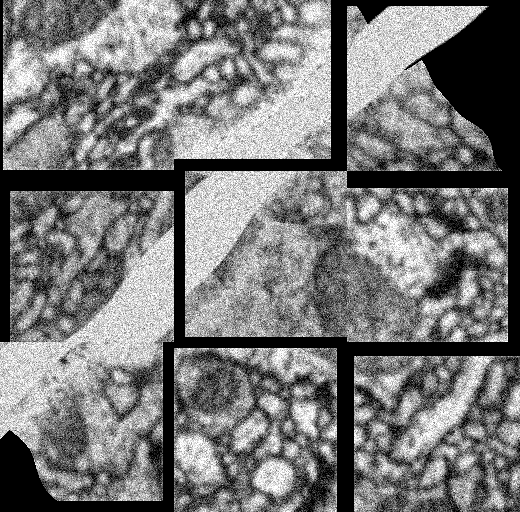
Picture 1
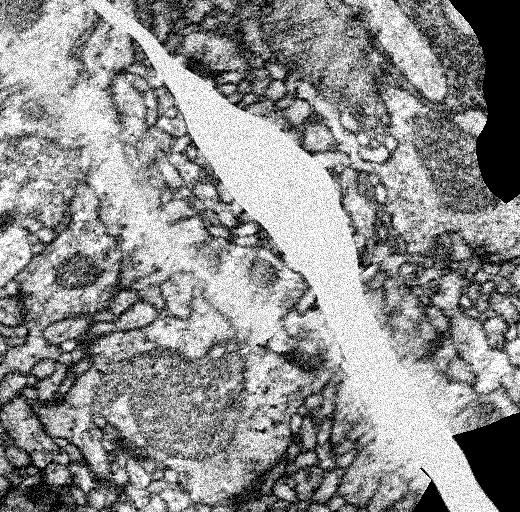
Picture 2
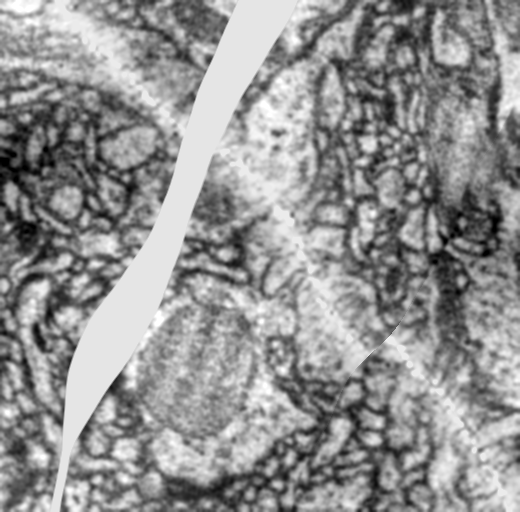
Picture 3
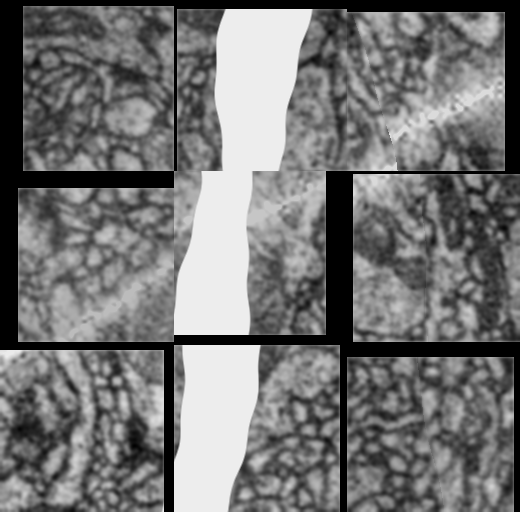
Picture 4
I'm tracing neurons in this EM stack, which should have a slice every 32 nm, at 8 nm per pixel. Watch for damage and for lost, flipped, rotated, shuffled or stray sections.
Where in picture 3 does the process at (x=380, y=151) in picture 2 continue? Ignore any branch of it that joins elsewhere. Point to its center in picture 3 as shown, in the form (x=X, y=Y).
(x=471, y=248)

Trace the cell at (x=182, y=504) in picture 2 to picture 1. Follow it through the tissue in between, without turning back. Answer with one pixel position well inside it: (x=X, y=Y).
(x=457, y=336)

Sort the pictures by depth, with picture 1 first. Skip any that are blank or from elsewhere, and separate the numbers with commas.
1, 4, 3, 2

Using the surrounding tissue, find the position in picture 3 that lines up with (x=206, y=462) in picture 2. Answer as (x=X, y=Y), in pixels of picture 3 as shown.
(x=184, y=437)

